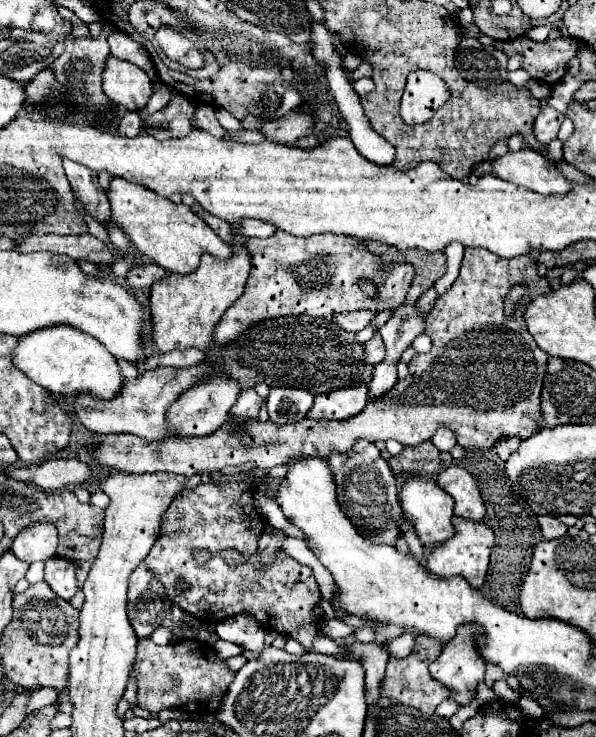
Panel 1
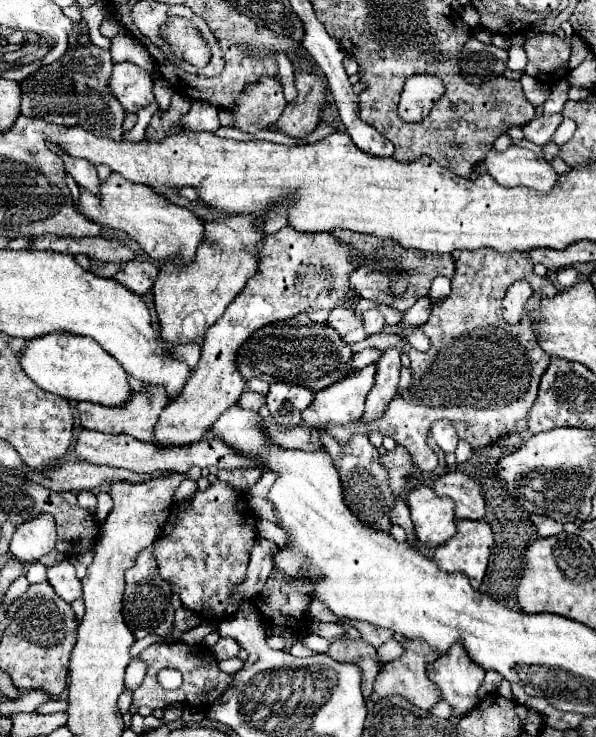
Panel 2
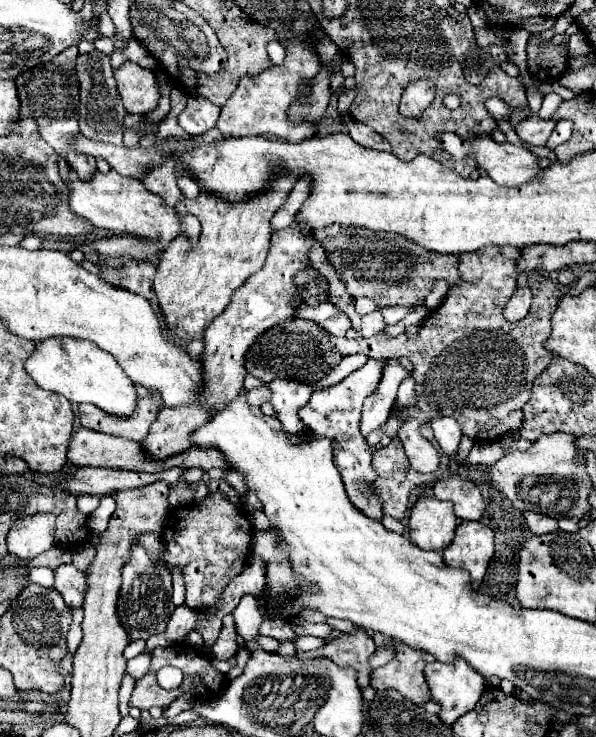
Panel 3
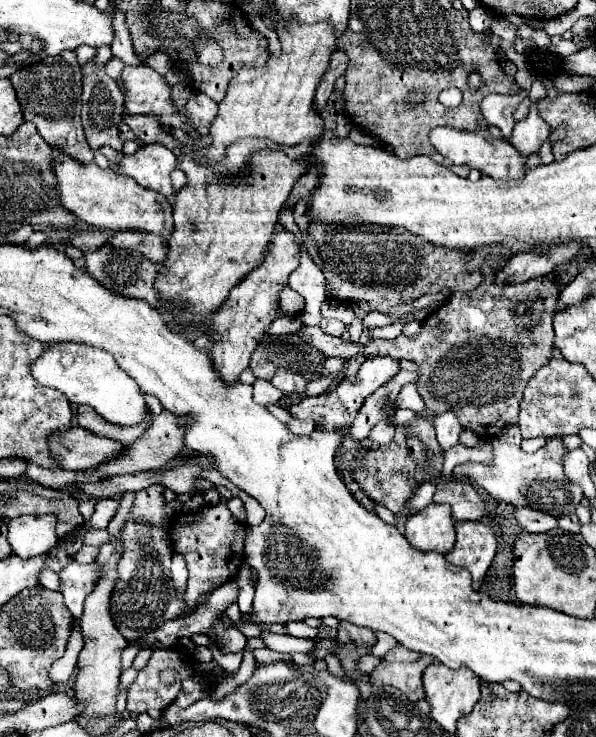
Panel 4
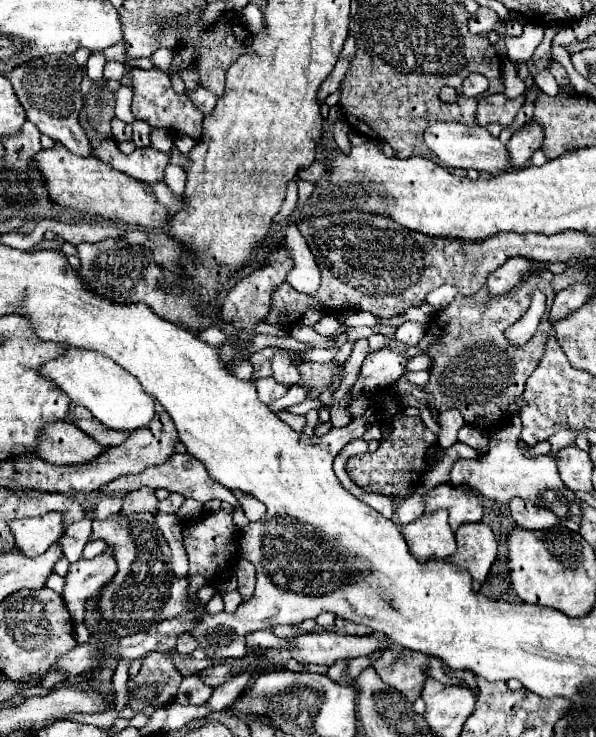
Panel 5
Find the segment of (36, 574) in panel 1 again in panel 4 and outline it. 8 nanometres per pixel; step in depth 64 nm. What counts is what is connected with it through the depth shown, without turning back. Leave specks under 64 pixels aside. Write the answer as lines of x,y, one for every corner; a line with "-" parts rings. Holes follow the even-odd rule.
46,568
46,572
40,572
38,582
40,582
40,586
44,586
44,588
48,588
48,590
58,590
58,588
60,588
58,574
52,572
50,568

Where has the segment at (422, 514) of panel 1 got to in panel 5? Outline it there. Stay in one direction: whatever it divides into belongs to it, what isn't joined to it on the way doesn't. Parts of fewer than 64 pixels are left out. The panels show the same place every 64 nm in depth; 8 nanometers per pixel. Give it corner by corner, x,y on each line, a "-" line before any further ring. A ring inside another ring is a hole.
432,512
432,516
420,516
412,524
402,526
402,536
410,546
410,552
418,560
428,560
430,556
448,558
456,552
454,530
448,524
448,512

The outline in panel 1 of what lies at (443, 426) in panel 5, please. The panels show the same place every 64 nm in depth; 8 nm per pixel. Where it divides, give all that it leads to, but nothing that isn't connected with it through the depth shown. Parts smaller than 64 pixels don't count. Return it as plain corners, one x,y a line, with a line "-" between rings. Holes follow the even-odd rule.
438,428
430,440
442,452
450,452
456,446
456,436
448,428

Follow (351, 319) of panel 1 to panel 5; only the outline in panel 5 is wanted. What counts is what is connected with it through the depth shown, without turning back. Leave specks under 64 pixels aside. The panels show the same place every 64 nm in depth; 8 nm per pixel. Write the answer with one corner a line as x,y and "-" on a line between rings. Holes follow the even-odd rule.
326,314
326,316
322,316
320,318
320,322
314,326
322,336
334,336
336,332
338,332
338,328
340,328
340,322
338,322
338,318
334,316
334,314

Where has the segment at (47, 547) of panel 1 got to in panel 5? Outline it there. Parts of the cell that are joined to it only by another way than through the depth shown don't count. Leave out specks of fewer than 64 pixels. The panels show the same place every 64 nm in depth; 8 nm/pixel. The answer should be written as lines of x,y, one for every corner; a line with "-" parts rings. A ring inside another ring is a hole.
50,512
34,518
12,520
10,530
14,534
14,544
24,556
44,554
62,534
62,514

